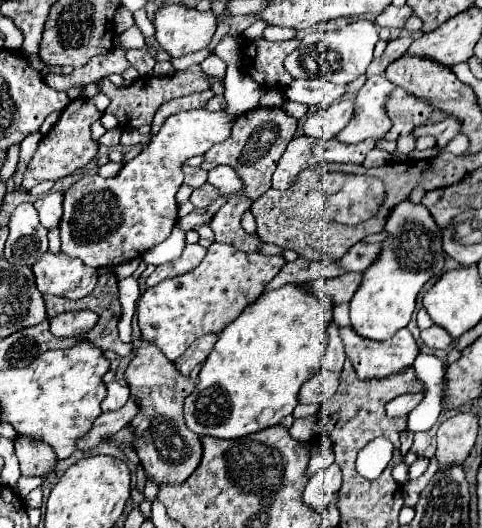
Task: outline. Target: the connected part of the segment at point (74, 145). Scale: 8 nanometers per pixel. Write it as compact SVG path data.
M89 98L73 100L61 112L59 122L53 126L53 150L49 154L43 154L43 156L37 154L37 162L33 160L29 164L29 168L25 170L25 178L23 178L23 184L21 184L23 190L29 192L39 182L59 180L59 178L65 178L65 176L75 174L77 170L85 168L97 156L97 150L99 150L99 146L91 138L91 124L99 118L101 118L101 112L93 106L93 102Z

